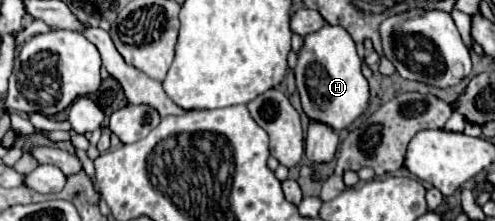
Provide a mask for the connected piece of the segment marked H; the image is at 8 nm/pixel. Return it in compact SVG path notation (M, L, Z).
M325 25L305 37L295 67L295 79L305 115L333 131L347 129L369 107L369 83L361 73L361 59L355 51L355 43L343 27Z

